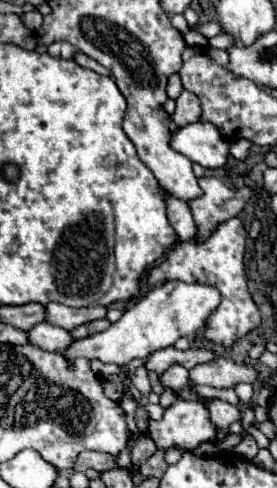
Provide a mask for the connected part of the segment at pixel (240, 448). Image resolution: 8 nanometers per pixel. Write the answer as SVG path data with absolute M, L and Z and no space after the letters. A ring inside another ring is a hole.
M245 435L245 439L233 449L233 453L235 453L237 457L247 459L247 461L251 461L251 459L257 455L257 451L259 451L259 447L257 447L257 441L253 439L253 435Z

